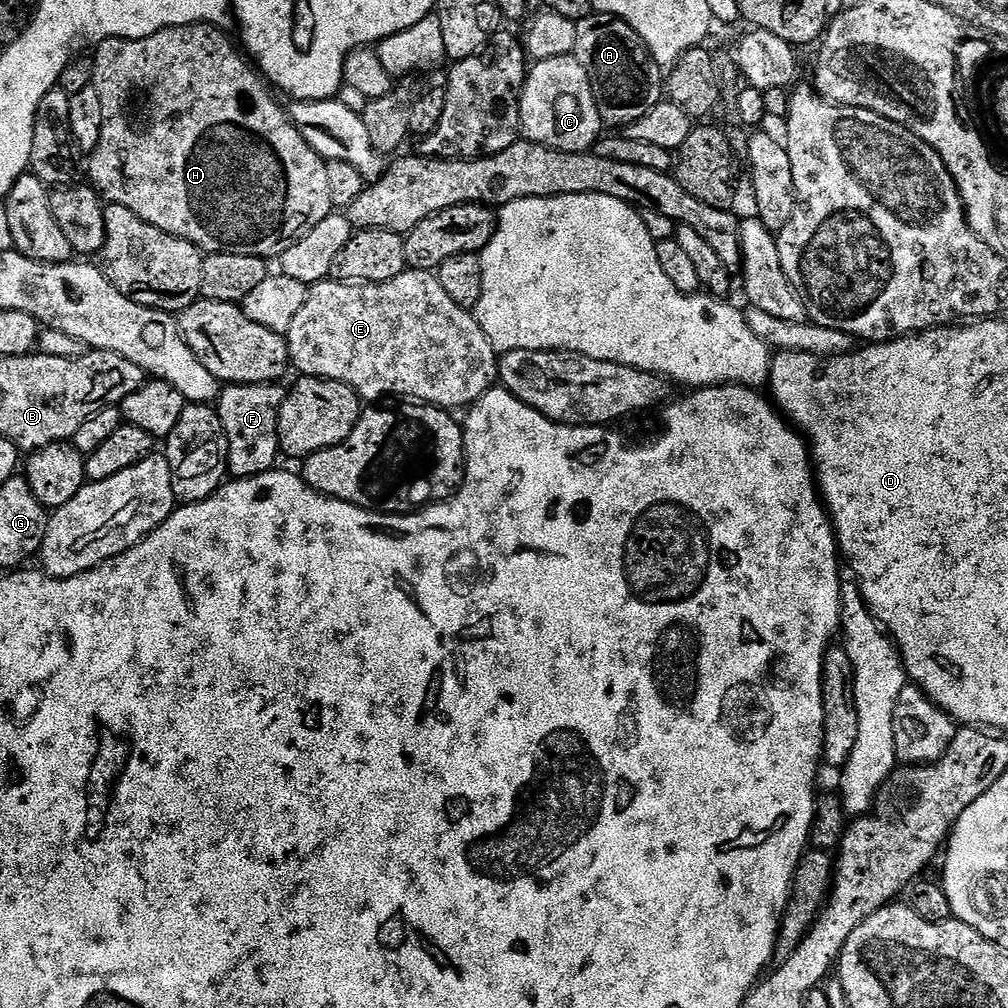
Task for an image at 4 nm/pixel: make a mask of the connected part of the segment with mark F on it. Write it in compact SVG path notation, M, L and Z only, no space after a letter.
M280 382L270 384L229 384L221 391L218 411L222 418L224 433L228 439L227 471L233 477L257 476L263 472L271 472L277 467L276 459L281 459L282 456L280 439L278 438L278 414L282 410L285 395L285 385Z

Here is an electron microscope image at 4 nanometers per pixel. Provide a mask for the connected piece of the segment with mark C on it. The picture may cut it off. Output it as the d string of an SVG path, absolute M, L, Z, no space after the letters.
M575 54L537 60L529 67L520 91L520 130L523 139L563 152L587 152L602 135L594 90Z

